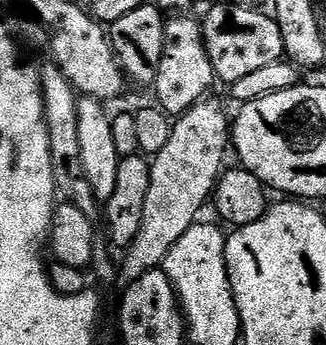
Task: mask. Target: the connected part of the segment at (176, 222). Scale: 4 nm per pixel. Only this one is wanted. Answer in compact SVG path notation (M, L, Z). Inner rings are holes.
M204 99L197 105L190 107L185 114L178 116L172 124L171 133L167 145L152 158L149 192L145 197L145 205L142 206L141 227L137 237L134 238L127 251L137 253L141 267L145 272L154 271L162 266L165 257L170 249L184 236L192 225L200 218L200 211L206 201L214 194L215 186L222 174L224 165L223 159L230 146L229 117L223 113L219 104Z

